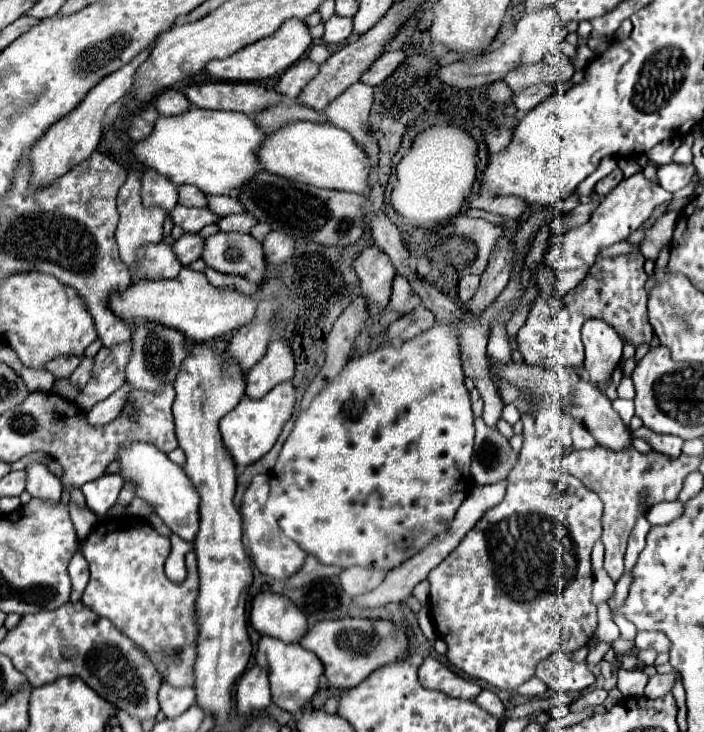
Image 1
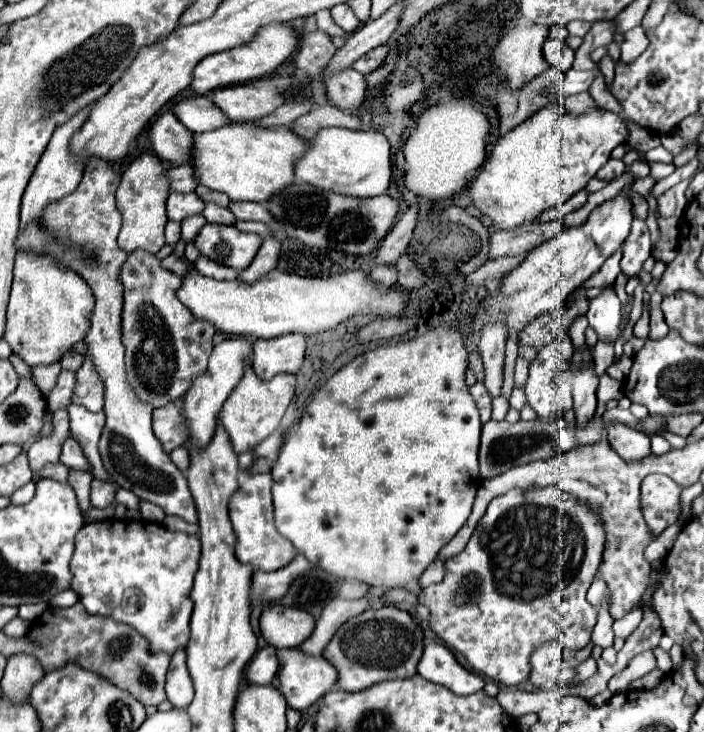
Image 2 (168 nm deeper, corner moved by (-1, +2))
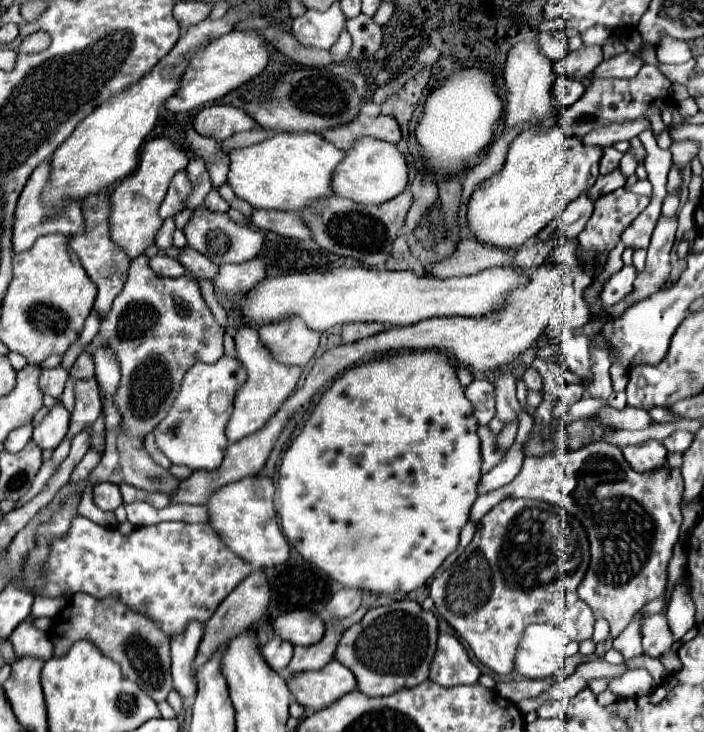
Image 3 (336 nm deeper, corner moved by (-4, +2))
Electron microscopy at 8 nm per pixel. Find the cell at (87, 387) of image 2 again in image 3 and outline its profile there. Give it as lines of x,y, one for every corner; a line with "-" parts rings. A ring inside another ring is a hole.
95,379
77,381
75,383
75,409
71,413
71,425
67,431
67,439
73,439
79,431
93,425
101,415
101,391

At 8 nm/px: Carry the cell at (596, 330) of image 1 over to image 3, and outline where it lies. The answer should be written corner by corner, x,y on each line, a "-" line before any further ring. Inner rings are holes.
625,265
621,271
613,273
601,291
603,305
615,305
617,301
621,301
621,297
625,297
633,289
635,277
637,277
637,269
633,265
629,267

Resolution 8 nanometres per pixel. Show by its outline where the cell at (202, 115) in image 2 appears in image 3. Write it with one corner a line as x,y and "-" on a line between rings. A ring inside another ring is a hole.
211,105
197,113
193,127
199,135
223,141
239,131
251,131
257,127
251,115
233,105

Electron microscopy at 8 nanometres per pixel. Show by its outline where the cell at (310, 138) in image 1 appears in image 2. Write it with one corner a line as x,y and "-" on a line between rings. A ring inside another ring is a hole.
340,127
320,129
310,141
308,151
296,161
294,177
298,183
308,183
350,197
382,195
390,183
392,163
388,139
378,131
352,131

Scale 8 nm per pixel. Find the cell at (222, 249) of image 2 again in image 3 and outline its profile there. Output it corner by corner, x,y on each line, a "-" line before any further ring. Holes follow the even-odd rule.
199,207
193,211
191,219
183,227
183,233
191,247
195,247
201,255
209,257
217,265
245,263
245,261
257,257
257,253
261,251
261,245
263,245
263,233
255,231
255,227
239,225
227,213
215,213
205,207

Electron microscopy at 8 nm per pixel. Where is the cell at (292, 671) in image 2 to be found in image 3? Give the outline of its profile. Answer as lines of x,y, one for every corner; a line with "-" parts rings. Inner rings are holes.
333,659
319,671
297,673
297,677
287,679
287,685
303,707
319,711
351,693
357,687
357,681
345,665

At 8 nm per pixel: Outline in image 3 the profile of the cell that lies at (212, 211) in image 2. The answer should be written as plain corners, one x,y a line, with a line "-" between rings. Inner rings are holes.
211,189
209,195
207,195
205,201
203,201
203,207
213,209
213,211
219,211
219,213
225,213
225,211
229,209
229,203
217,193
217,189

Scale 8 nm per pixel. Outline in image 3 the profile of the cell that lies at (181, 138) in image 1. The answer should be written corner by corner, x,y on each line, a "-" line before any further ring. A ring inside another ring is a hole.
275,133
261,143
229,155
231,171
227,183
255,209
301,211
313,201
333,195
333,169
343,157
345,151
317,133

